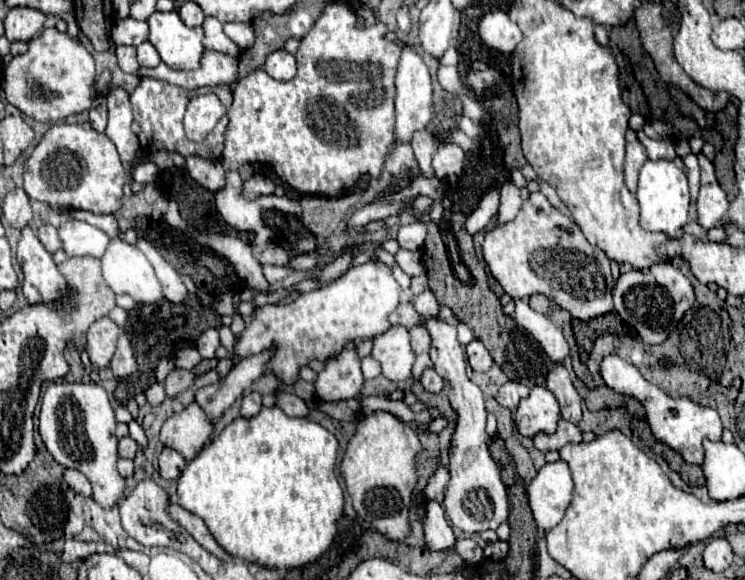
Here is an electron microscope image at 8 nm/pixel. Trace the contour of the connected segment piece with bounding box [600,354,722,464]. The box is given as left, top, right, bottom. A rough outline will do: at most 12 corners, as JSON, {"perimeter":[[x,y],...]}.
{"perimeter":[[616,354],[600,374],[642,402],[652,434],[686,462],[704,462],[704,438],[718,442],[716,410],[670,398]]}

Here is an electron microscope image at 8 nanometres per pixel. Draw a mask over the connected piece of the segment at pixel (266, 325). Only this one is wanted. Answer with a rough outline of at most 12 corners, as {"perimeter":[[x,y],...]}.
{"perimeter":[[382,260],[246,324],[238,358],[278,344],[284,384],[308,360],[390,328],[400,286]]}

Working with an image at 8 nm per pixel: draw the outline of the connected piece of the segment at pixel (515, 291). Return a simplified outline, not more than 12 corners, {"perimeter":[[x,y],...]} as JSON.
{"perimeter":[[542,192],[486,234],[512,300],[614,310],[608,256]]}

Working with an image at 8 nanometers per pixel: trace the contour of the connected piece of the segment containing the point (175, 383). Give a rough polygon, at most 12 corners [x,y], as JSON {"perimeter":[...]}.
{"perimeter":[[174,368],[166,380],[166,396],[190,388],[194,372]]}

